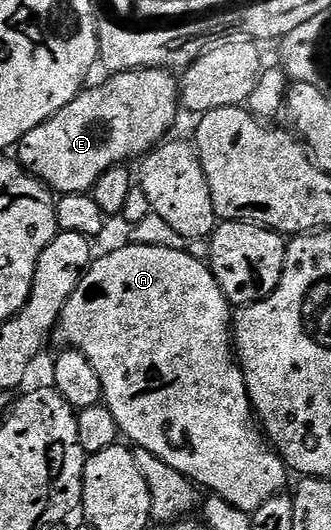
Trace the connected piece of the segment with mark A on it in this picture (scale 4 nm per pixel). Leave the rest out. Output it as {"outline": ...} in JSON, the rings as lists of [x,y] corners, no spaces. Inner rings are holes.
{"outline":[[[119,247],[116,251],[101,256],[100,259],[98,256],[85,273],[85,277],[81,277],[81,285],[73,289],[73,297],[65,301],[65,309],[59,318],[57,335],[67,342],[64,344],[68,348],[81,352],[89,361],[89,365],[97,369],[97,377],[101,377],[103,386],[103,403],[113,413],[113,417],[117,417],[120,432],[126,438],[128,435],[135,447],[153,453],[158,459],[165,461],[165,465],[186,475],[192,483],[200,488],[208,487],[206,490],[210,494],[219,495],[225,501],[229,501],[229,505],[248,513],[253,513],[261,505],[265,505],[265,501],[269,501],[286,488],[283,486],[287,483],[289,468],[279,456],[279,452],[269,445],[264,432],[257,426],[257,416],[251,406],[243,370],[239,367],[238,358],[233,350],[232,304],[228,303],[221,293],[210,266],[204,260],[193,258],[186,250],[174,251],[171,247]]]}

